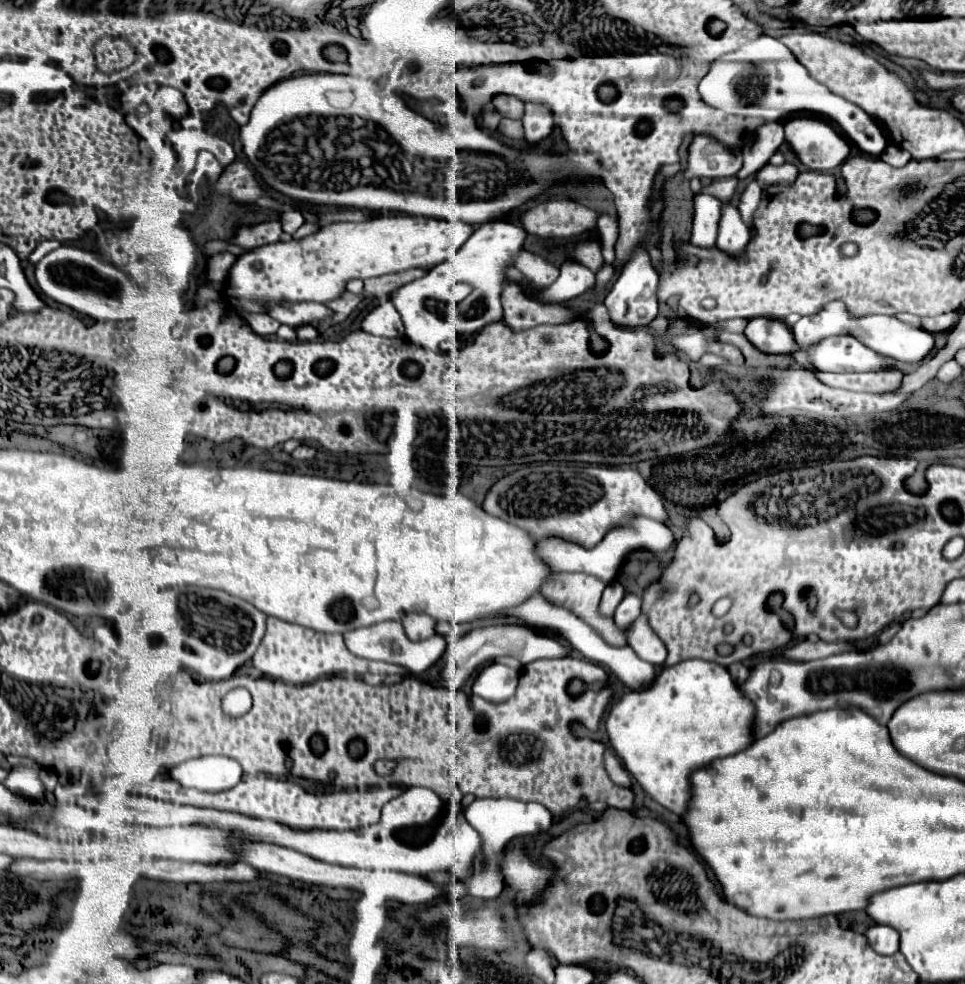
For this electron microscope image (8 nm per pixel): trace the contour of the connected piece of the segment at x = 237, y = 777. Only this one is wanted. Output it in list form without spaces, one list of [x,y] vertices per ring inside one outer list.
[[[199,756],[173,766],[171,778],[187,788],[223,792],[243,782],[243,768],[229,756]]]

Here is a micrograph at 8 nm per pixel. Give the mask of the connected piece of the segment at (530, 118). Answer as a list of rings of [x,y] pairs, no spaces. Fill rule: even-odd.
[[[525,104],[525,116],[523,116],[523,126],[525,126],[525,140],[527,144],[537,144],[545,136],[549,136],[553,128],[553,118],[551,112],[543,106],[533,106]]]

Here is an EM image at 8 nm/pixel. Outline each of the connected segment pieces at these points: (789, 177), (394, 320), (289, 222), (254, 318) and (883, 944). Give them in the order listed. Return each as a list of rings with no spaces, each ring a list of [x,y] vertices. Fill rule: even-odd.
[[[785,162],[783,166],[773,166],[773,164],[765,164],[763,168],[757,170],[757,182],[761,188],[765,186],[773,186],[773,184],[783,184],[789,186],[795,182],[799,174],[799,168],[795,164]]]
[[[391,300],[371,310],[361,322],[361,328],[373,336],[385,336],[385,338],[399,338],[403,336],[403,330],[405,330],[403,320]]]
[[[294,210],[281,213],[281,224],[283,224],[283,232],[287,234],[295,234],[297,228],[301,228],[301,224],[305,222],[303,214],[300,210]]]
[[[259,312],[259,314],[247,314],[247,318],[243,318],[251,328],[253,332],[261,334],[261,336],[273,336],[277,330],[279,330],[279,322],[273,320],[269,314],[265,312]]]
[[[873,924],[867,928],[865,938],[869,942],[869,946],[873,946],[873,950],[877,954],[889,956],[895,954],[899,950],[899,932],[891,926],[883,926],[883,924]]]

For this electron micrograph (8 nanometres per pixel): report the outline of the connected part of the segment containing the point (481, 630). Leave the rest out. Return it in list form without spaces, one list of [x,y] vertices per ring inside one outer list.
[[[489,624],[489,626],[477,626],[469,632],[465,632],[455,646],[451,646],[447,650],[445,656],[445,670],[441,674],[441,682],[437,686],[445,686],[451,690],[459,690],[465,680],[473,674],[473,670],[477,666],[483,666],[487,662],[491,662],[495,656],[515,656],[517,660],[521,660],[521,664],[529,664],[535,660],[555,660],[555,658],[565,658],[569,652],[563,644],[559,644],[557,640],[537,634],[535,630],[521,626],[521,624]]]

